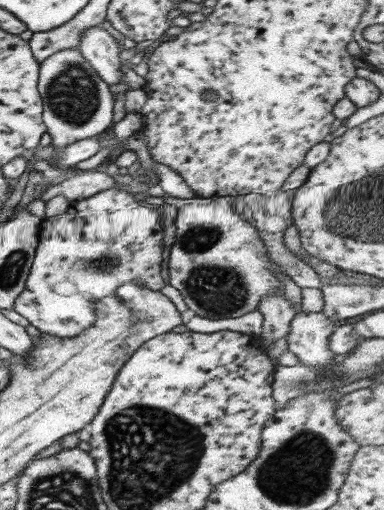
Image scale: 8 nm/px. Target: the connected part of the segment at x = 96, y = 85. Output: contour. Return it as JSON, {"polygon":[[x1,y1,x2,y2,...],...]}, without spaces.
{"polygon":[[64,49,52,53,39,66,37,90,43,100,41,120,45,132,51,137,55,155,48,161,51,166,60,168,55,159,63,152,65,145,75,141,95,137,104,132,112,123,113,98,108,85,81,57,78,49]]}

